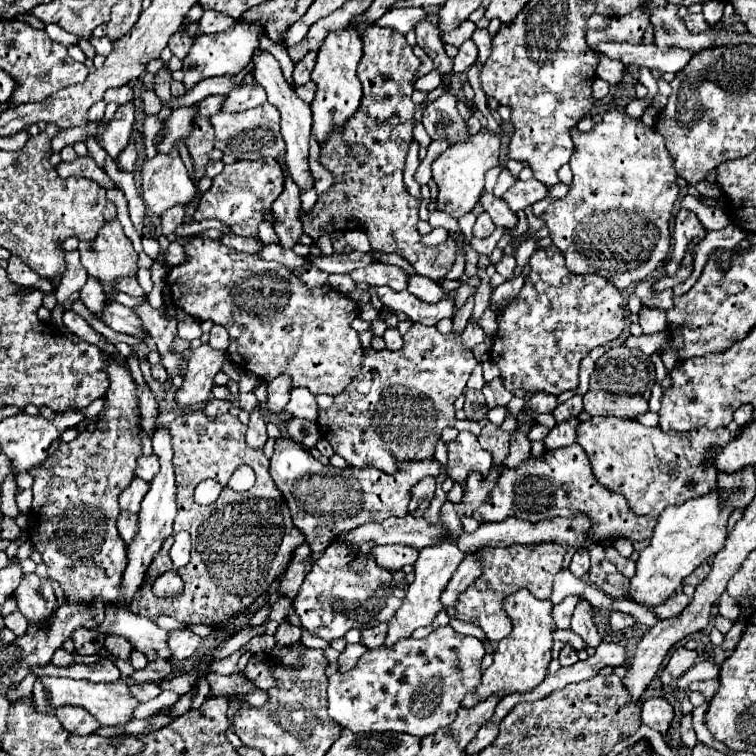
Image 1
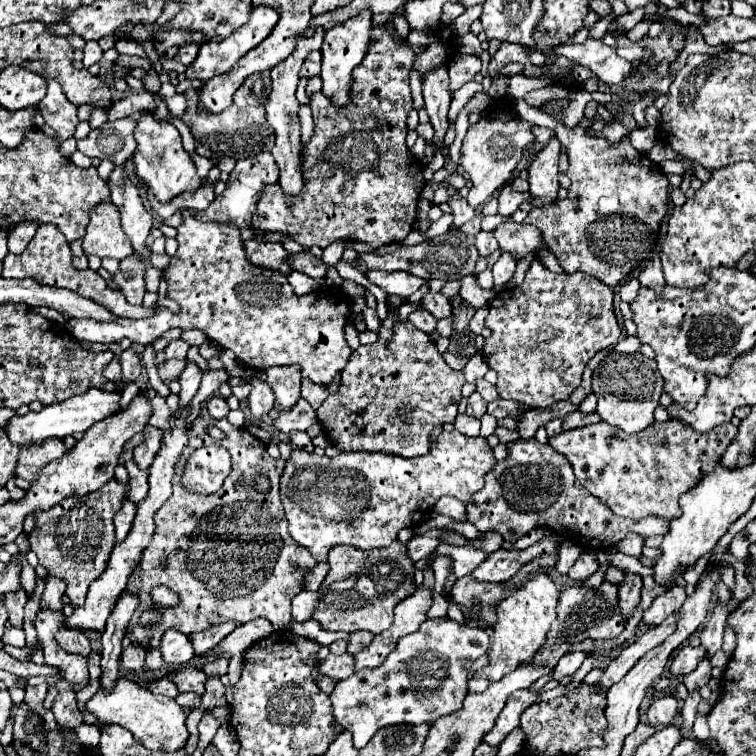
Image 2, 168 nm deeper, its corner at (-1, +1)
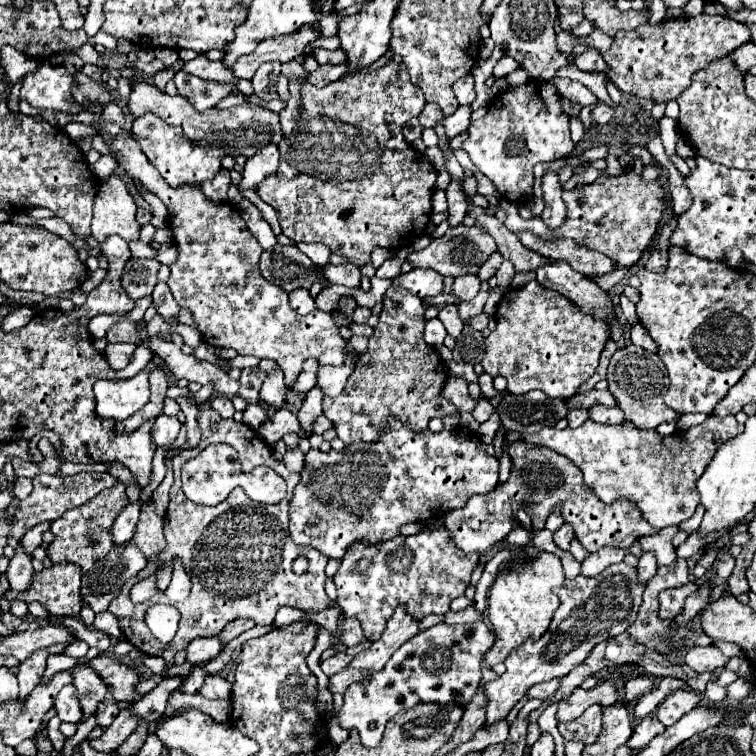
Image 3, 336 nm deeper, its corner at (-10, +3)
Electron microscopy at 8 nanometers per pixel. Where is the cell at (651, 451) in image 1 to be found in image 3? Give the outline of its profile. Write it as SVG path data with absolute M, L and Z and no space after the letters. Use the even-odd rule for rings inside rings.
M735 416L707 418L689 430L677 430L669 436L657 430L639 430L631 422L603 426L587 420L579 428L543 428L535 434L521 434L529 444L547 446L567 456L575 466L581 468L585 484L593 488L597 498L605 504L627 500L635 504L643 518L653 528L677 526L691 518L699 506L695 482L705 472L715 452L731 438L743 432L743 424Z

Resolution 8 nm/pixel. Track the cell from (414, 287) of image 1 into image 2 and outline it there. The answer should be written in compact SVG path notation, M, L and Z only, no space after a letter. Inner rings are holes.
M428 292L424 296L424 308L436 318L436 320L442 320L442 318L448 318L452 314L452 304L450 300L446 300L440 292Z

